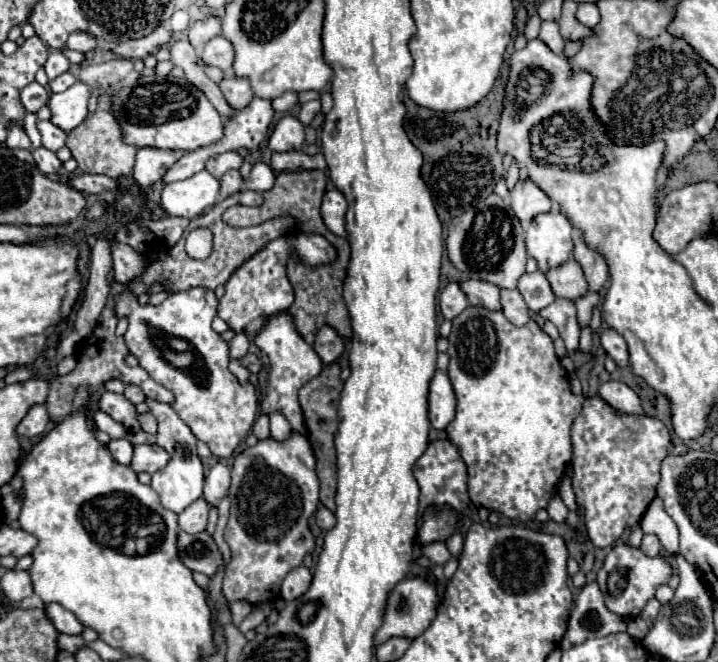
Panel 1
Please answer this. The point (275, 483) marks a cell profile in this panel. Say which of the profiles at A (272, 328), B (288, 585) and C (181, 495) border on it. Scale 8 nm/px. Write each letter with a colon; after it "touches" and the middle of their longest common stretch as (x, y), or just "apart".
A: touches (299, 431)
B: touches (284, 578)
C: apart

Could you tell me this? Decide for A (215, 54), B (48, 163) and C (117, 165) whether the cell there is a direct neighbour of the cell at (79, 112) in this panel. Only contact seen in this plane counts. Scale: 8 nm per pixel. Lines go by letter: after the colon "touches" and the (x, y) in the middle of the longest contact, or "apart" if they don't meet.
A: apart
B: apart
C: touches (78, 124)

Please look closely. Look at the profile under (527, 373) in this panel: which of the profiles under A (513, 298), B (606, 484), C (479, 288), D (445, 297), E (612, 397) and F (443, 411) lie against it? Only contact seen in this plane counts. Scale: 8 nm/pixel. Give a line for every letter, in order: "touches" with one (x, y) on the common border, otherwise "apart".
A: touches (510, 321)
B: touches (570, 430)
C: touches (484, 307)
D: touches (460, 312)
E: apart
F: touches (455, 399)

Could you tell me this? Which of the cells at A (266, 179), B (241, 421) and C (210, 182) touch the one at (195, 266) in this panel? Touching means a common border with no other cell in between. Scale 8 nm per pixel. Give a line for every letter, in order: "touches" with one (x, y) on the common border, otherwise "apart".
A: touches (253, 190)
B: touches (193, 287)
C: touches (205, 211)

